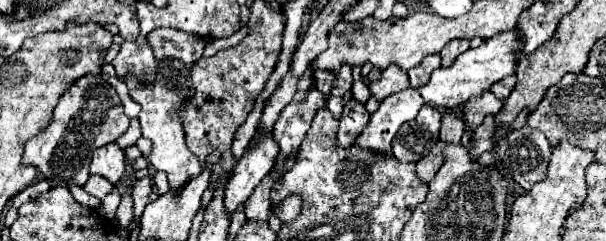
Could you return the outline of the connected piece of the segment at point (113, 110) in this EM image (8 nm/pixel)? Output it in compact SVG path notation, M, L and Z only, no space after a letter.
M86 74L78 78L62 96L58 106L54 108L52 124L42 130L34 140L26 142L24 148L24 164L34 164L52 188L70 186L70 184L86 184L88 166L92 152L104 144L116 142L120 134L126 132L130 118L122 110L120 96L116 90L102 80L102 76Z

